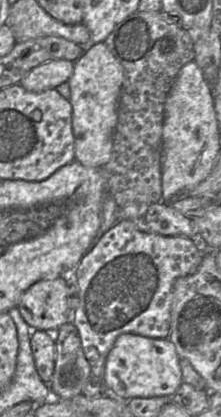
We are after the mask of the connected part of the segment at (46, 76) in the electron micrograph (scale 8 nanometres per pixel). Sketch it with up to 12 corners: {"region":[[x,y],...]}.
{"region":[[50,60],[19,84],[30,92],[55,89],[69,80],[73,61]]}

